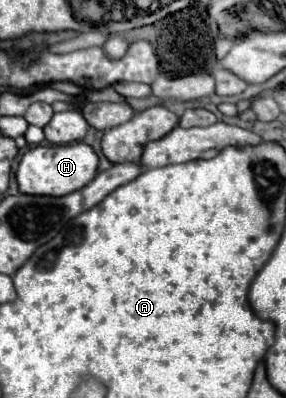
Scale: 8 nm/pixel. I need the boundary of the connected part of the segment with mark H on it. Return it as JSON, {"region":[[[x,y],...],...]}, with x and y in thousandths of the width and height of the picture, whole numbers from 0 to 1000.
{"region":[[[269,354],[241,364],[136,364],[101,374],[59,425],[59,460],[66,480],[94,490],[178,490],[178,495],[213,495],[234,485],[255,485],[283,470],[297,470],[332,440],[346,420],[346,394],[325,379],[318,364]]]}

